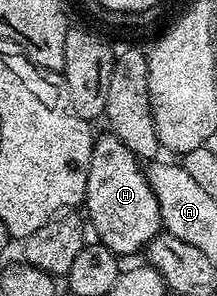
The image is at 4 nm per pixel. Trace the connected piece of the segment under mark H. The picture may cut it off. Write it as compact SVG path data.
M110 132L95 138L82 205L87 206L85 218L90 229L91 226L95 229L99 237L96 239L120 256L135 254L138 250L140 253L163 230L159 201L153 196L153 188L149 188L140 159Z

